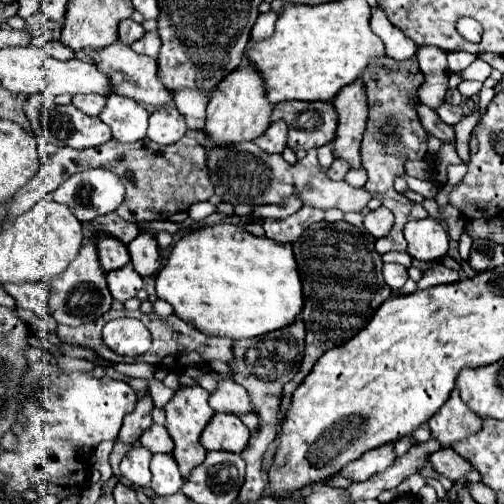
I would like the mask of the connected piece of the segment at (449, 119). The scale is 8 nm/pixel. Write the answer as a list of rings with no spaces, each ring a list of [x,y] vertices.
[[[441,104],[441,108],[437,108],[437,114],[439,114],[439,118],[445,122],[445,124],[451,124],[451,126],[455,126],[457,122],[461,122],[461,118],[463,118],[463,110],[461,110],[461,106],[451,106],[451,104]]]

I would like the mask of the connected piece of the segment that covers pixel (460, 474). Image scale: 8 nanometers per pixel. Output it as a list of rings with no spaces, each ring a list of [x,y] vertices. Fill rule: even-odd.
[[[439,448],[437,452],[431,454],[429,460],[431,460],[431,464],[433,464],[437,474],[443,474],[453,482],[465,478],[473,470],[469,460],[459,456],[453,448]]]

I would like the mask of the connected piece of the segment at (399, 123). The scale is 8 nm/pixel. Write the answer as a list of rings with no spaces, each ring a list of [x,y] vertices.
[[[413,56],[403,62],[393,60],[387,64],[379,64],[379,60],[377,60],[375,66],[361,76],[361,80],[367,82],[365,90],[367,90],[367,100],[369,100],[369,118],[367,118],[367,128],[363,132],[363,140],[367,142],[367,148],[361,148],[363,168],[367,170],[369,178],[363,188],[371,196],[377,196],[383,202],[383,206],[387,206],[395,214],[395,224],[393,224],[391,232],[385,238],[379,238],[375,248],[379,254],[385,254],[391,250],[405,252],[407,242],[403,238],[403,226],[413,218],[427,216],[427,210],[421,204],[415,204],[409,198],[405,198],[393,190],[395,176],[405,174],[405,162],[423,160],[423,156],[427,154],[429,134],[417,116],[417,104],[419,104],[417,58]]]

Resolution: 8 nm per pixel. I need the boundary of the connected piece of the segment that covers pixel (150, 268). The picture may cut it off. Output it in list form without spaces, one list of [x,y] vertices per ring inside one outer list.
[[[139,232],[137,238],[127,248],[131,254],[131,264],[141,276],[151,276],[161,268],[159,244],[153,234]]]

